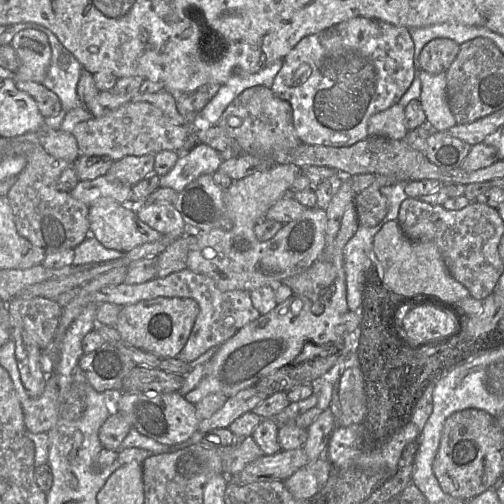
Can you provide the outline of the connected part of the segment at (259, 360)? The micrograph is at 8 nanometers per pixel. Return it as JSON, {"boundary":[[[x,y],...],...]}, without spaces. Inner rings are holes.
{"boundary":[[[353,202],[347,206],[343,214],[340,228],[333,244],[333,253],[330,261],[336,270],[336,277],[333,284],[323,289],[320,292],[319,299],[315,302],[311,302],[306,297],[299,297],[293,294],[284,302],[277,304],[269,313],[264,315],[260,314],[257,319],[241,328],[232,338],[220,345],[212,358],[205,363],[207,364],[206,375],[193,390],[184,396],[187,402],[196,404],[205,396],[216,393],[223,394],[228,398],[243,389],[253,387],[261,379],[292,363],[307,343],[334,345],[338,350],[343,349],[344,338],[360,324],[360,307],[354,312],[349,309],[347,304],[346,281],[343,268],[343,248],[356,233],[358,227],[357,210]]]}

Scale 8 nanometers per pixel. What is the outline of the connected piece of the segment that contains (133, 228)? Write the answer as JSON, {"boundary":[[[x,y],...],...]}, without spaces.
{"boundary":[[[108,197],[89,205],[88,220],[89,233],[104,247],[116,251],[129,252],[162,237],[138,218],[133,206]]]}

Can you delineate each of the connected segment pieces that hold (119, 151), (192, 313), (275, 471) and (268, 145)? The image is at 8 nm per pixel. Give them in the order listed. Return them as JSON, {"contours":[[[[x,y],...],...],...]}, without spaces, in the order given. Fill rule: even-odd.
{"contours":[[[[147,102],[127,103],[102,117],[79,122],[71,132],[80,155],[106,156],[118,161],[125,156],[156,154],[163,150],[180,151],[189,135],[186,124],[174,124],[161,109]]],[[[157,297],[123,306],[114,327],[132,346],[158,357],[176,358],[187,343],[199,311],[198,303],[191,298]]],[[[303,447],[294,450],[281,449],[276,454],[257,458],[239,473],[228,477],[228,481],[237,485],[284,481],[309,463]]],[[[253,86],[237,96],[223,112],[220,125],[235,141],[238,153],[273,160],[275,153],[292,150],[302,142],[293,123],[293,110],[289,102],[278,98],[265,86]]]]}

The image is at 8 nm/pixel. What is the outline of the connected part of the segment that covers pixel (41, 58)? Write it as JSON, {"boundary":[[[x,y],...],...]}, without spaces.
{"boundary":[[[24,29],[15,34],[10,45],[19,58],[19,68],[13,80],[42,83],[51,62],[51,47],[46,34],[36,29]]]}

